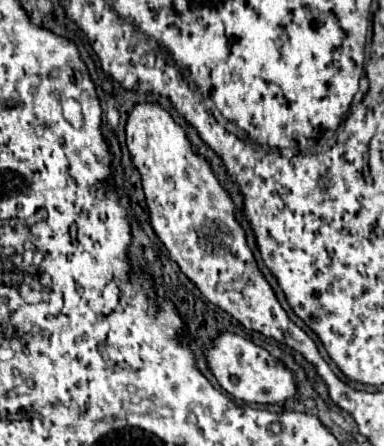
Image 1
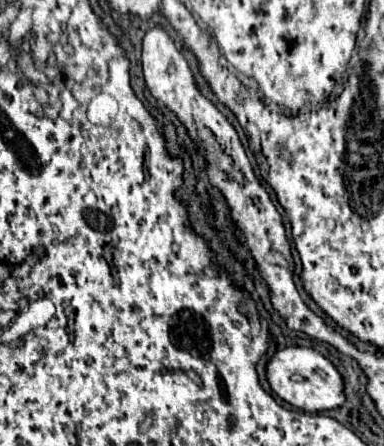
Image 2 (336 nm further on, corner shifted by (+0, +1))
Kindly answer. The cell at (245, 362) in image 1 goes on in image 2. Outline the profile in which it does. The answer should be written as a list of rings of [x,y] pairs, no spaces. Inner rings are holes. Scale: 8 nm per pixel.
[[[287,347],[277,351],[267,365],[267,381],[283,401],[291,403],[301,411],[329,411],[345,403],[343,377],[335,369],[335,365],[313,347]]]

